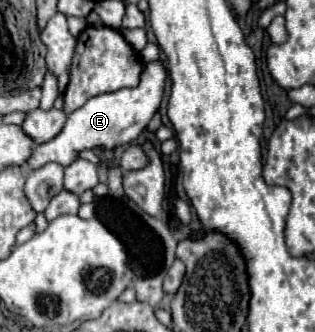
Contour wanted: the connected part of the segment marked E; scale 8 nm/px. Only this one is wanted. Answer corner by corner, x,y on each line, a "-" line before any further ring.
146,62
140,84
136,88
124,88
118,92
90,98
82,108
68,114
68,120
56,138
32,148
26,166
38,170
48,162
60,162
66,168
80,158
82,150
94,150
94,148
114,150
136,140
152,120
154,112
160,108
162,94
164,94
164,80
166,80
166,72
162,68
162,62

